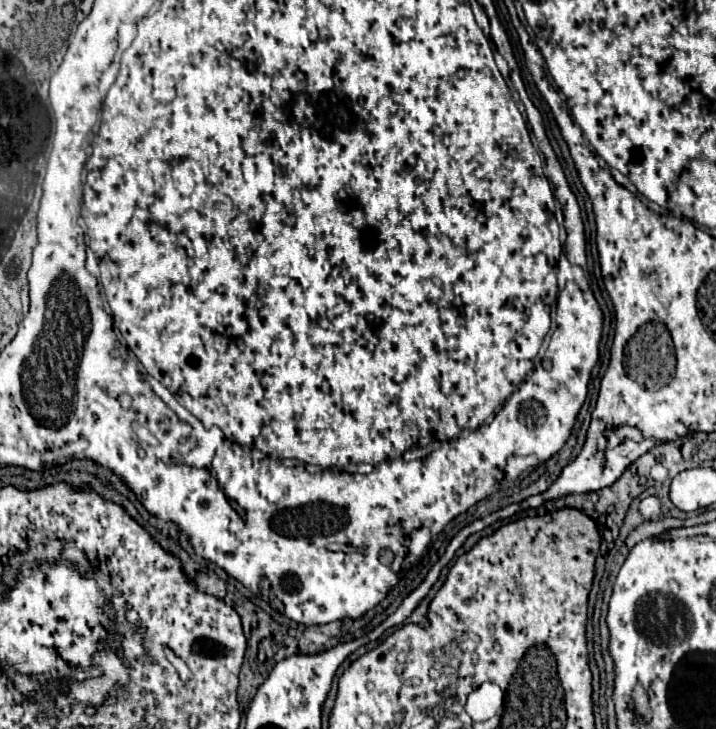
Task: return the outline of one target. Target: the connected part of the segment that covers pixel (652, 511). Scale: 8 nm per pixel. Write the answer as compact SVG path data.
M650 496L650 498L644 498L640 502L640 516L644 520L650 520L654 518L656 514L660 514L660 500L656 496Z

